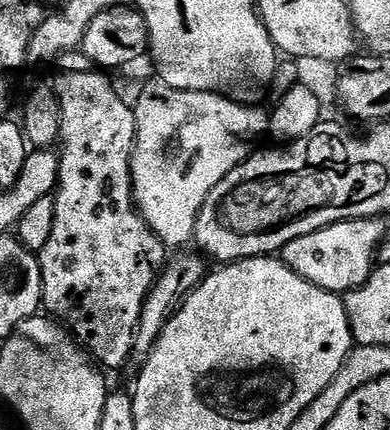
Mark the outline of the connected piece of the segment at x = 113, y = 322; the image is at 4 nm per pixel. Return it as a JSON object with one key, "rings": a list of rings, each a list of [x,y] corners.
{"rings":[[[77,50],[62,54],[56,60],[54,71],[56,71],[56,81],[54,81],[56,97],[60,99],[60,145],[58,148],[60,172],[56,175],[50,238],[46,238],[46,246],[42,246],[42,250],[38,253],[42,270],[42,294],[44,295],[42,304],[47,315],[59,321],[101,369],[120,368],[124,363],[132,360],[132,347],[136,341],[136,327],[140,321],[144,299],[150,294],[152,284],[166,263],[166,255],[164,256],[166,245],[154,234],[154,230],[150,230],[148,223],[140,217],[140,209],[136,207],[132,198],[132,151],[136,145],[135,111],[116,93],[115,86],[108,81],[109,73],[97,68],[90,58],[84,56],[83,51]]]}

